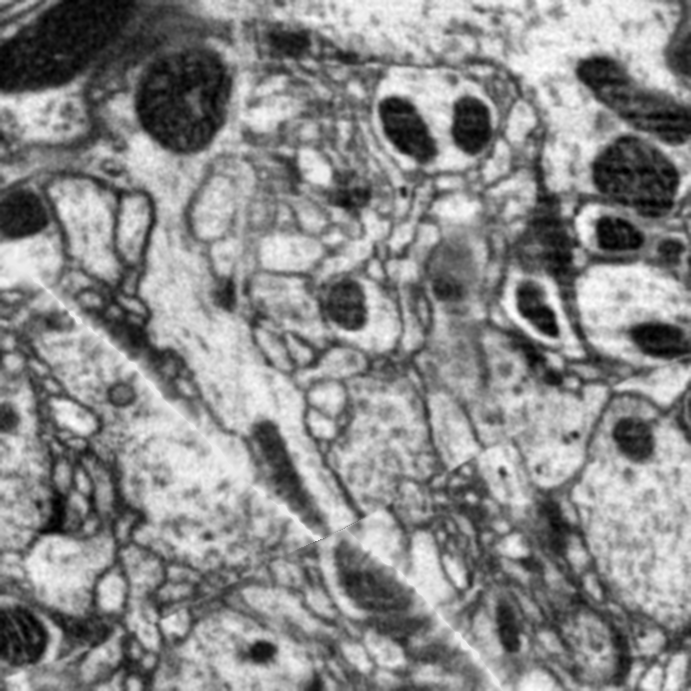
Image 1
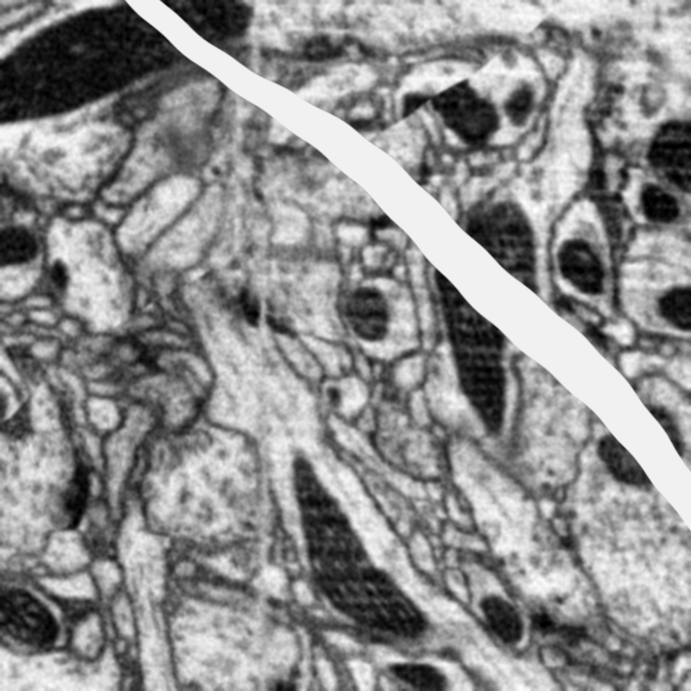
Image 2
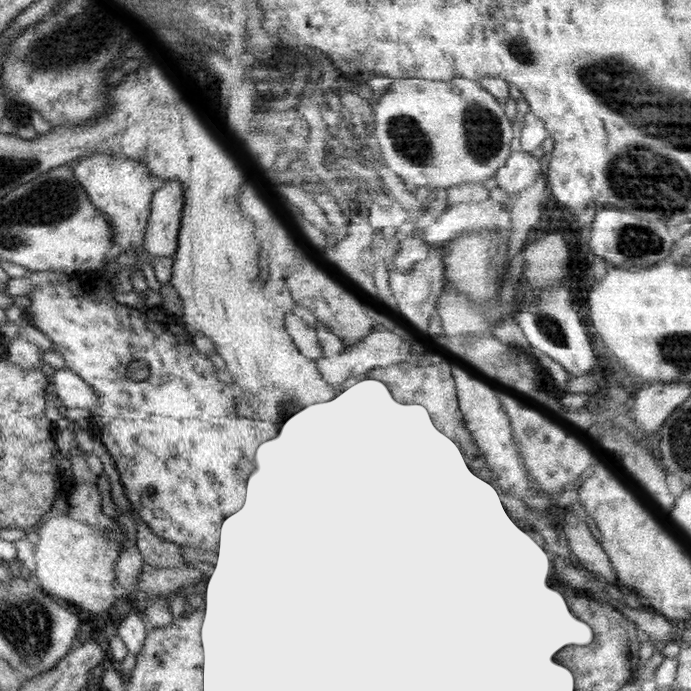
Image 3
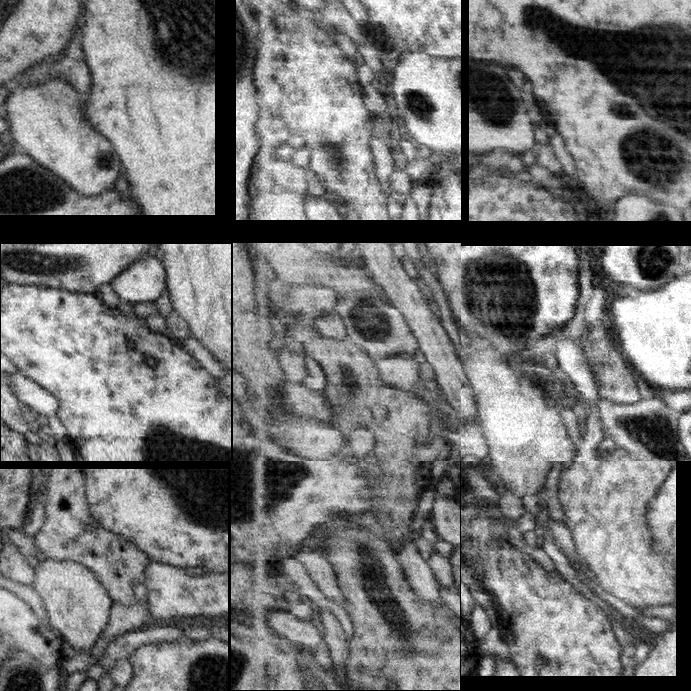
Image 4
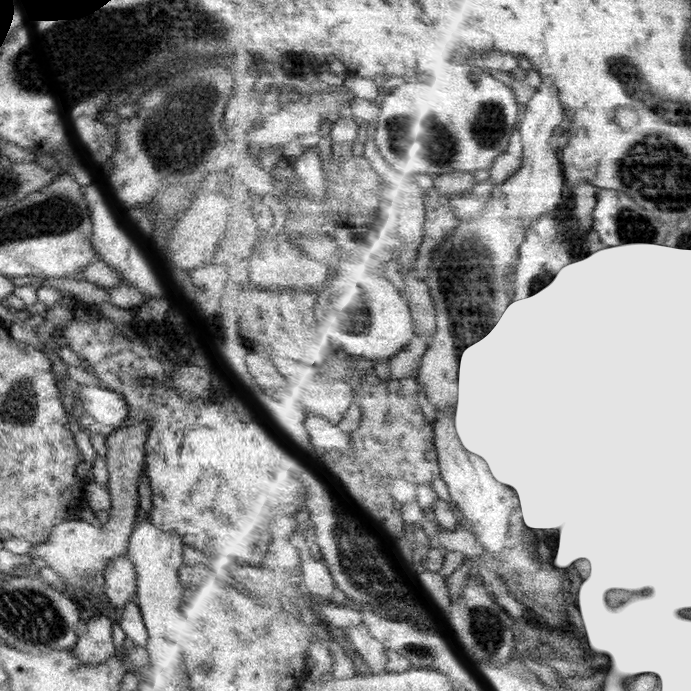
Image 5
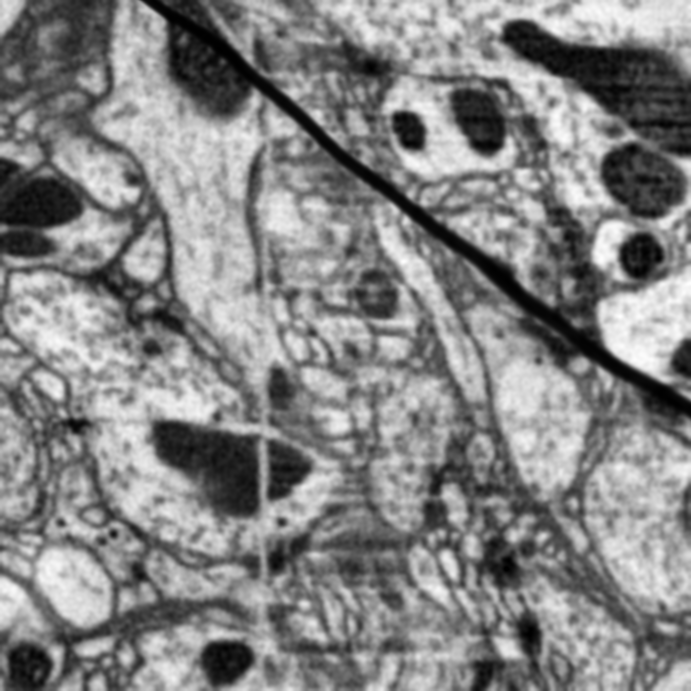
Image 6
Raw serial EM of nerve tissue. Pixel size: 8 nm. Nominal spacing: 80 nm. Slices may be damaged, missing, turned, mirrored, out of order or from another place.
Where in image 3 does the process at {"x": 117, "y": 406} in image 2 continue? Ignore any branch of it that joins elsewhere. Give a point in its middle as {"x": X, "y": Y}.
{"x": 74, "y": 393}

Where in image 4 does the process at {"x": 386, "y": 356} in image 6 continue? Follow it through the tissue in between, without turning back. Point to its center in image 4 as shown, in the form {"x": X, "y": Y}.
{"x": 404, "y": 374}

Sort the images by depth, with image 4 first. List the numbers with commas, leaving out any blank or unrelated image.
4, 6, 3, 1, 5, 2

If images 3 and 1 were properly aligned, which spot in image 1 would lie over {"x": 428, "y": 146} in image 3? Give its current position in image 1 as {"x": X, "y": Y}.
{"x": 420, "y": 132}

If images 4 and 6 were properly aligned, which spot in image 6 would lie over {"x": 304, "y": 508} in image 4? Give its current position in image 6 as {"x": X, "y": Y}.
{"x": 309, "y": 503}

